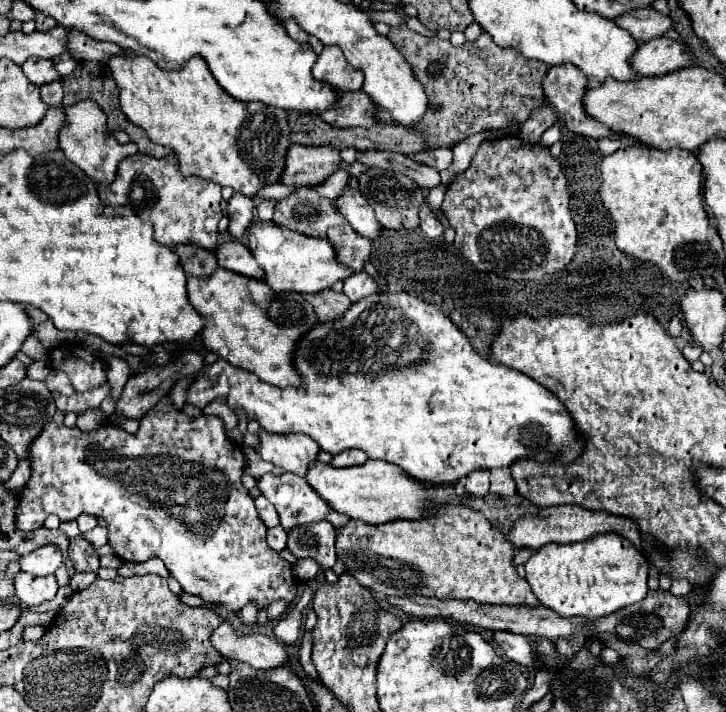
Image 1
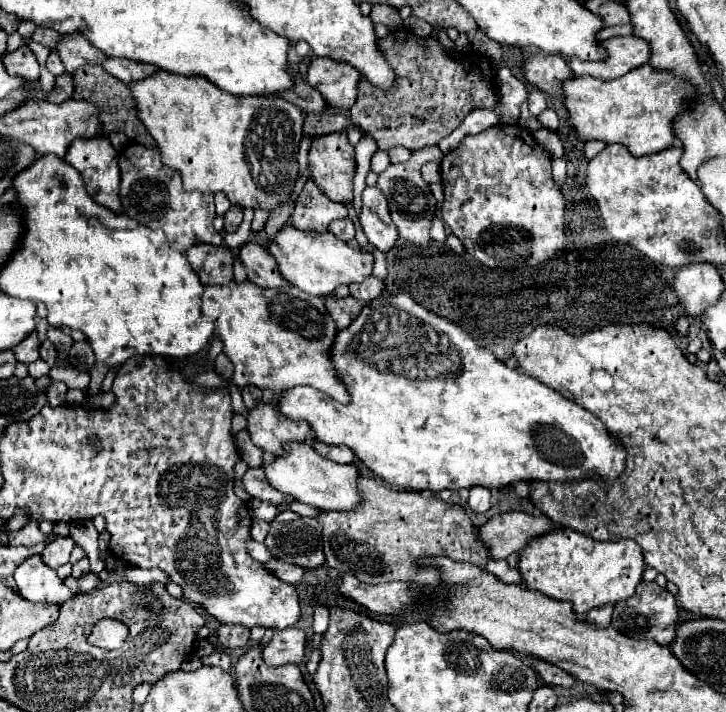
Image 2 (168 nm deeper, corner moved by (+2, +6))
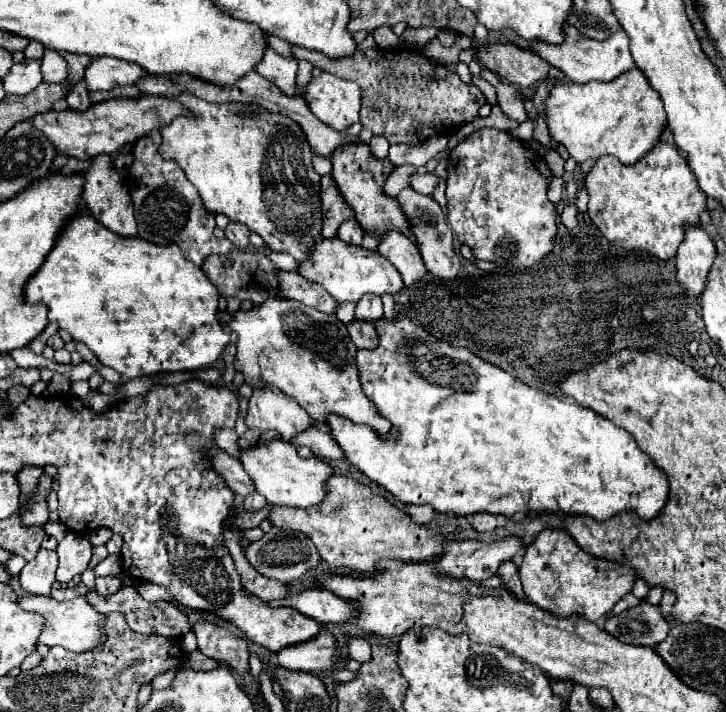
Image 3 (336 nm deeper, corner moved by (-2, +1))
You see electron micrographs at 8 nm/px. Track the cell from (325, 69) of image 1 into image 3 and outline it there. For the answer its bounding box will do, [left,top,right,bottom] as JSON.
[305,73,361,131]

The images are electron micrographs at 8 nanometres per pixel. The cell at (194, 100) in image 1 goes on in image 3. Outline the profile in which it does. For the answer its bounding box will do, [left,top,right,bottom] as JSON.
[161,93,323,263]

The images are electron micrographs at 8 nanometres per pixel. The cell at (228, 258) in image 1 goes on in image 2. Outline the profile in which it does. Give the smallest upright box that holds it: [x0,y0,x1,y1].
[239,242,287,288]

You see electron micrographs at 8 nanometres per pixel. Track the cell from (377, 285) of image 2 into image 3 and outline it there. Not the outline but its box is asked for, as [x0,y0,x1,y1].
[355,295,383,323]

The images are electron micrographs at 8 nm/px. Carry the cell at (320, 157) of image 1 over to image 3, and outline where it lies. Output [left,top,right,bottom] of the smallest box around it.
[331,145,409,237]

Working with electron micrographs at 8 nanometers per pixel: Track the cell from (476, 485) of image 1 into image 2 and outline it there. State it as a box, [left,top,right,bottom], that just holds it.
[469,486,491,512]

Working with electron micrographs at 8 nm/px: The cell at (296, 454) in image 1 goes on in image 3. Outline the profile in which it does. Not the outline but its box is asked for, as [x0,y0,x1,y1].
[247,387,309,441]

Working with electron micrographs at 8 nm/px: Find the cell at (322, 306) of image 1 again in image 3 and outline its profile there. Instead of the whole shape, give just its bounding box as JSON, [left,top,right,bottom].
[347,321,379,349]

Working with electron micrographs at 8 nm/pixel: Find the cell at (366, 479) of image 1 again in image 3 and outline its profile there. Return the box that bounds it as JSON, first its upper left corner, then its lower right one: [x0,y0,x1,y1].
[239,439,333,509]

